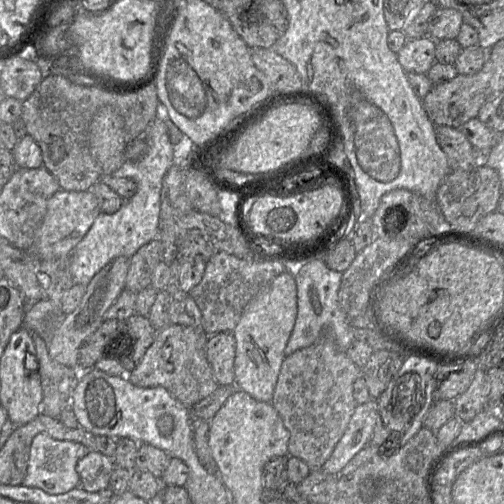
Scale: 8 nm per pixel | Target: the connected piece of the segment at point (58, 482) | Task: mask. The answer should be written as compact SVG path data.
M44 432L37 434L31 443L27 472L22 485L39 488L52 495L69 492L80 486L76 465L87 451L88 449L78 442L57 440Z

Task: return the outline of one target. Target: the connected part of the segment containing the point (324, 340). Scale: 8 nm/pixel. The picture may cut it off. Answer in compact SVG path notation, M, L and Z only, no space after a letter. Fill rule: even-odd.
M322 333L316 341L285 357L274 389L272 405L289 431L288 456L296 457L312 469L321 469L342 437L356 404L353 397L353 383L361 376L361 368L355 365L346 352L337 349L332 336Z

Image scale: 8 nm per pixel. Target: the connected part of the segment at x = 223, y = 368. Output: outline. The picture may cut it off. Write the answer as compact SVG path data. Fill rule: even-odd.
M219 332L209 336L205 352L216 382L222 386L235 385L236 341L233 333Z

